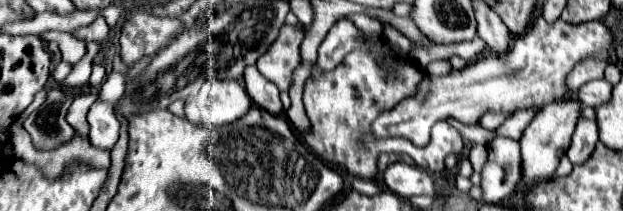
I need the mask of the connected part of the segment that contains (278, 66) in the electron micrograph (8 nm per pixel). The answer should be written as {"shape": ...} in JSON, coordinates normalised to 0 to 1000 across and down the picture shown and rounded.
{"shape":[[[461,118],[451,128],[448,185],[438,194],[438,223],[419,280],[413,280],[413,327],[432,384],[438,384],[451,431],[464,431],[470,393],[470,336],[483,318],[483,194],[486,194],[486,118]]]}

